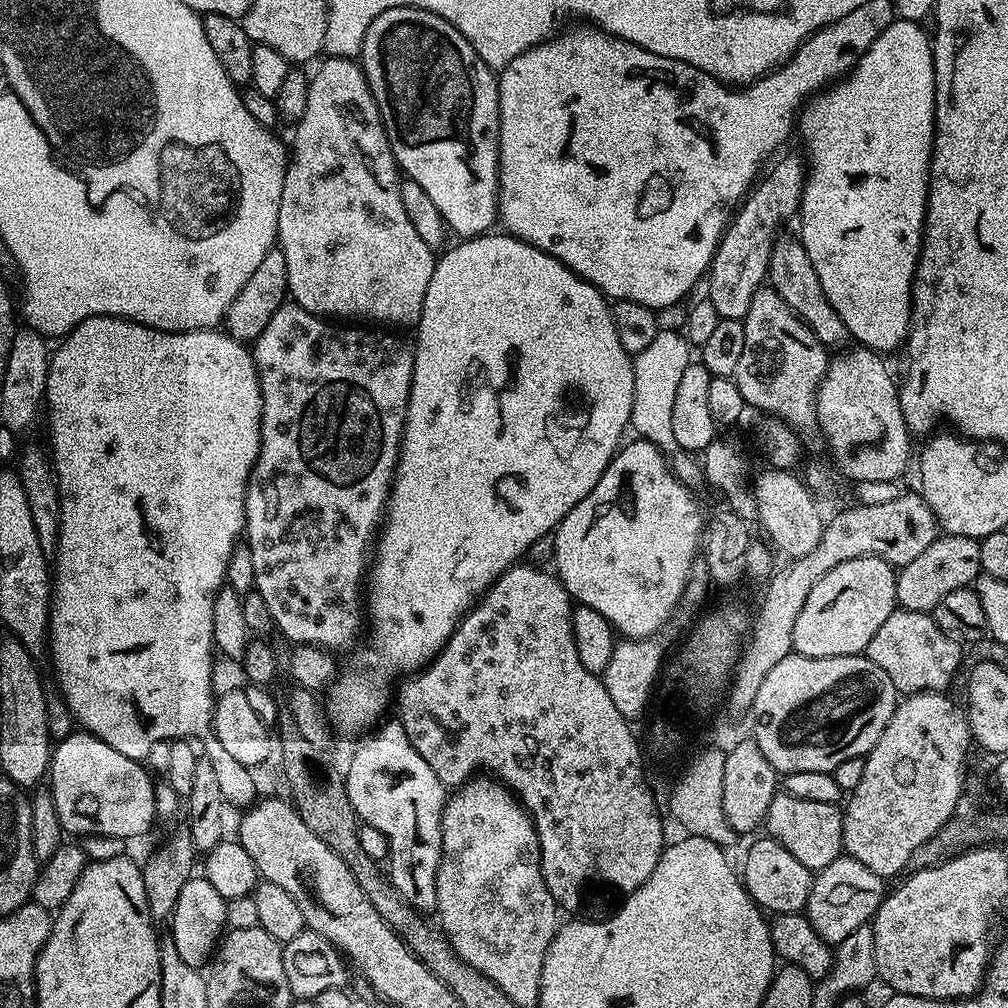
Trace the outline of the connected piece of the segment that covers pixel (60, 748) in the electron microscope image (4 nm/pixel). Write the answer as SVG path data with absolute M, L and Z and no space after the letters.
M76 730L59 741L52 754L50 791L54 798L54 810L58 810L58 822L62 822L65 833L72 838L113 836L125 842L131 841L131 836L150 831L156 820L156 788L151 778L149 769L141 761L118 754L114 746L106 746L106 742L91 736L89 732Z

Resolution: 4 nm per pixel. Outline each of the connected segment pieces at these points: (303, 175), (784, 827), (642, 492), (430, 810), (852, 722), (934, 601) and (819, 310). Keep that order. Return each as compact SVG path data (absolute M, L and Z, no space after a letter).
M343 54L332 56L329 60L321 59L315 65L316 73L311 73L306 94L306 114L294 126L296 137L290 144L288 173L284 175L282 186L282 202L278 206L278 249L285 255L286 274L288 275L288 292L291 299L306 311L321 318L332 316L361 316L364 320L377 320L380 324L409 324L415 326L420 322L422 302L426 298L426 286L430 286L430 278L436 269L437 257L422 238L418 238L418 230L414 230L410 218L406 218L406 206L402 206L400 197L401 173L394 154L390 150L388 135L384 129L382 118L378 114L378 106L374 102L374 94L370 94L370 86L366 82L364 72L355 59Z
M777 791L770 802L768 819L766 821L767 835L776 840L802 866L819 870L830 866L844 852L844 814L837 805L826 802L810 802L803 798L794 798L789 792Z
M639 438L627 444L608 463L602 478L598 478L598 486L554 529L554 571L577 605L598 610L621 637L646 640L657 635L655 632L683 599L684 587L694 572L692 563L698 560L706 512L700 509L696 492L685 481L676 479L659 448Z
M385 719L375 730L369 731L365 735L369 736L353 750L352 761L349 762L348 772L346 771L344 776L344 789L348 791L350 806L354 806L357 817L365 825L376 827L385 835L389 846L386 859L388 879L411 908L417 912L432 914L436 910L436 879L442 858L442 814L446 789L438 774L430 770L426 758L422 758L422 754L414 750L399 719L387 720Z
M793 654L782 658L782 662L766 674L762 686L758 686L758 698L754 698L750 716L756 719L756 745L762 754L766 754L766 762L770 762L777 773L798 770L832 772L838 762L846 762L846 758L868 755L878 738L882 738L882 730L886 730L897 703L894 682L890 682L886 673L874 666L867 655L810 658Z
M947 534L937 535L934 542L930 542L930 546L926 546L926 550L922 550L922 554L918 554L918 558L914 558L914 562L903 565L896 573L896 603L903 611L906 612L927 612L931 613L938 606L938 602L942 602L942 598L946 598L946 594L951 594L953 590L969 587L981 575L980 563L982 562L982 554L980 553L980 541L970 538L969 536L949 536Z
M780 234L774 240L766 280L782 298L782 302L786 302L790 310L794 310L797 318L806 326L810 326L810 330L814 330L818 342L822 342L825 348L840 350L849 343L846 322L842 322L842 318L838 318L838 310L830 306L830 298L826 298L826 290L822 290L822 282L818 282L818 270L814 270L814 262L810 262L810 254L806 254L803 244L795 235Z

